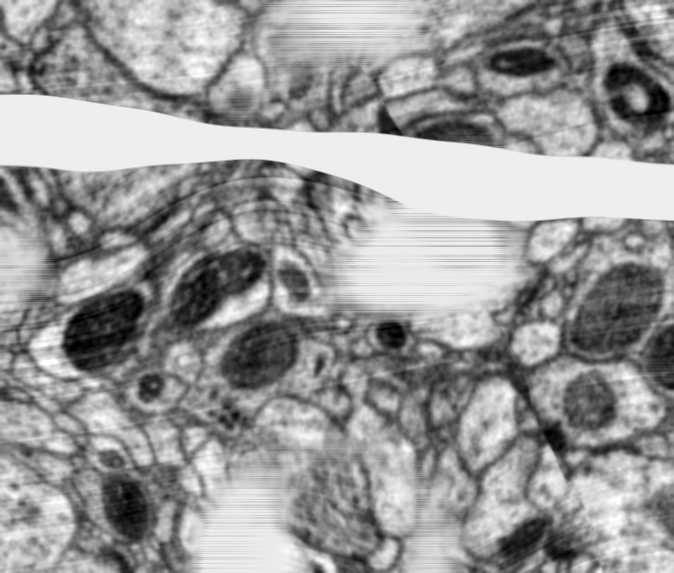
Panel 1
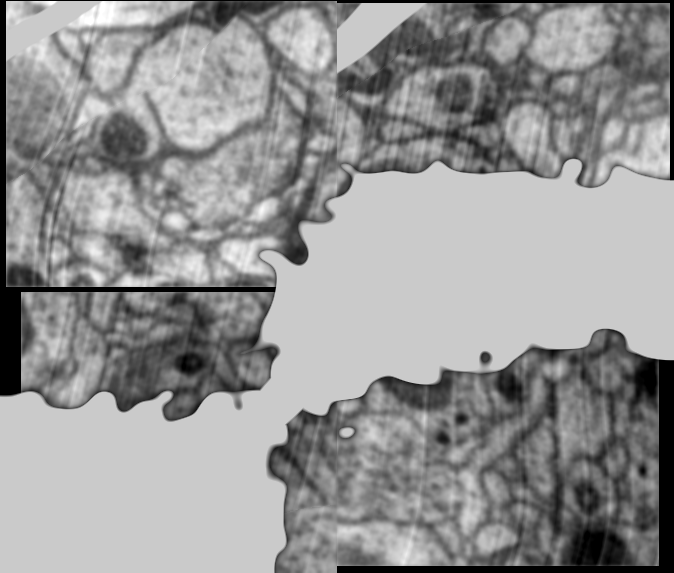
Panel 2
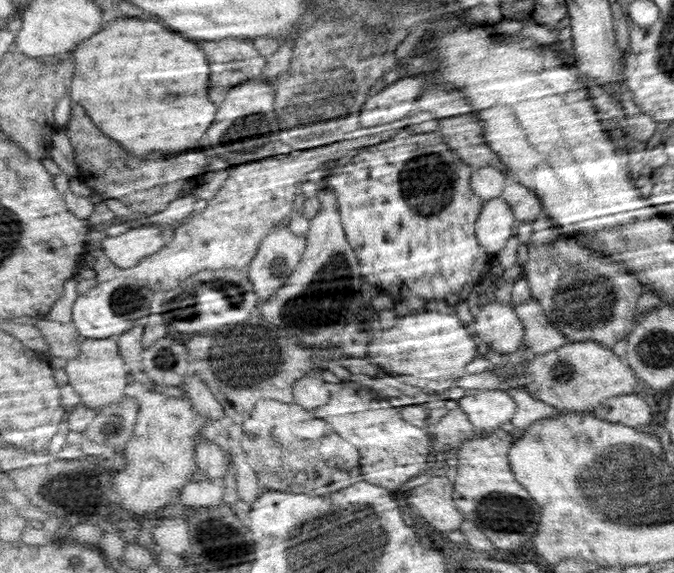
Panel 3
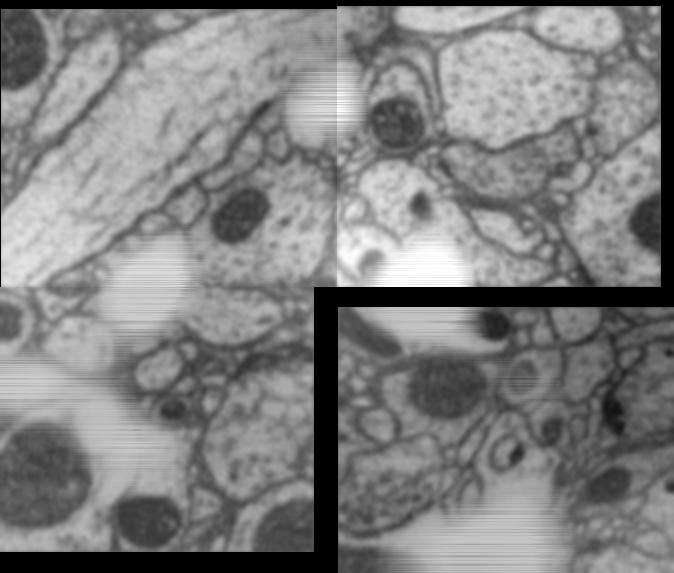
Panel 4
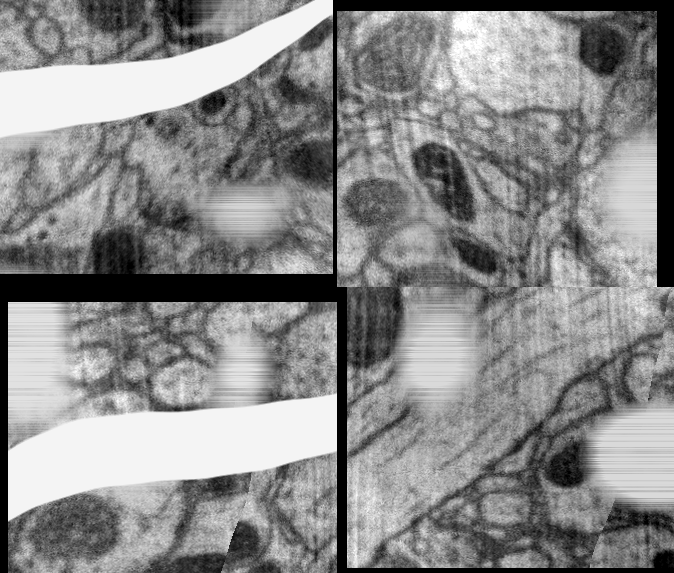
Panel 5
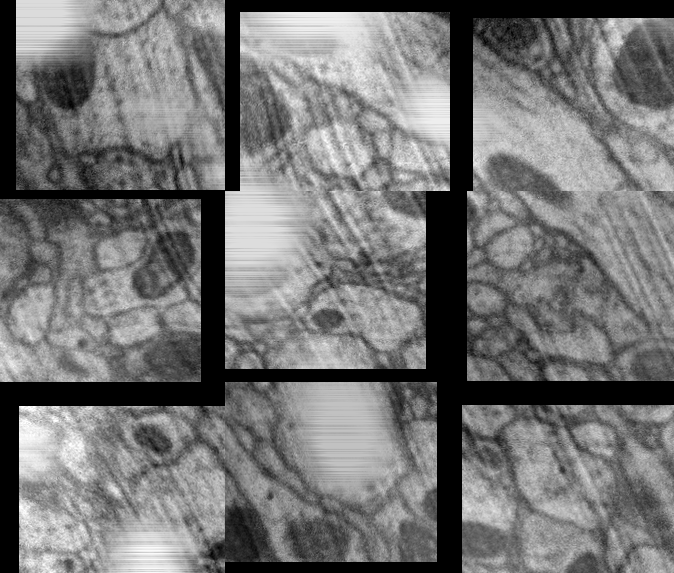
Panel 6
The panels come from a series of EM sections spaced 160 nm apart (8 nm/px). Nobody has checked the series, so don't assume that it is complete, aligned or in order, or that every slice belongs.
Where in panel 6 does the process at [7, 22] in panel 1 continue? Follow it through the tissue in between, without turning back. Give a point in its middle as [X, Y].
[106, 10]

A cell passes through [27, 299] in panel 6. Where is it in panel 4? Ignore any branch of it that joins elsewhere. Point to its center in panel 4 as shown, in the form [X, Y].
[575, 316]

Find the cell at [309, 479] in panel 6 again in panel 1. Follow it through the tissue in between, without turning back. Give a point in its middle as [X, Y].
[392, 476]

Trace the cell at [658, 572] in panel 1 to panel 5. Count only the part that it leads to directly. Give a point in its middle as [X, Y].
[108, 524]

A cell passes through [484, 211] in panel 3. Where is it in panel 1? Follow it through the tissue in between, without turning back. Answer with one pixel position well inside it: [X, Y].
[547, 241]

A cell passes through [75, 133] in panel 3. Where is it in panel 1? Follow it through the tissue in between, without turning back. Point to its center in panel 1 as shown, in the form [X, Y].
[90, 94]

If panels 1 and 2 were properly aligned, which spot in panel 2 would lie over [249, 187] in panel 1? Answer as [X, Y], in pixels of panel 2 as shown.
[105, 216]

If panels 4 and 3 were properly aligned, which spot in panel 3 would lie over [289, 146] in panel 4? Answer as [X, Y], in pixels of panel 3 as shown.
[388, 133]

